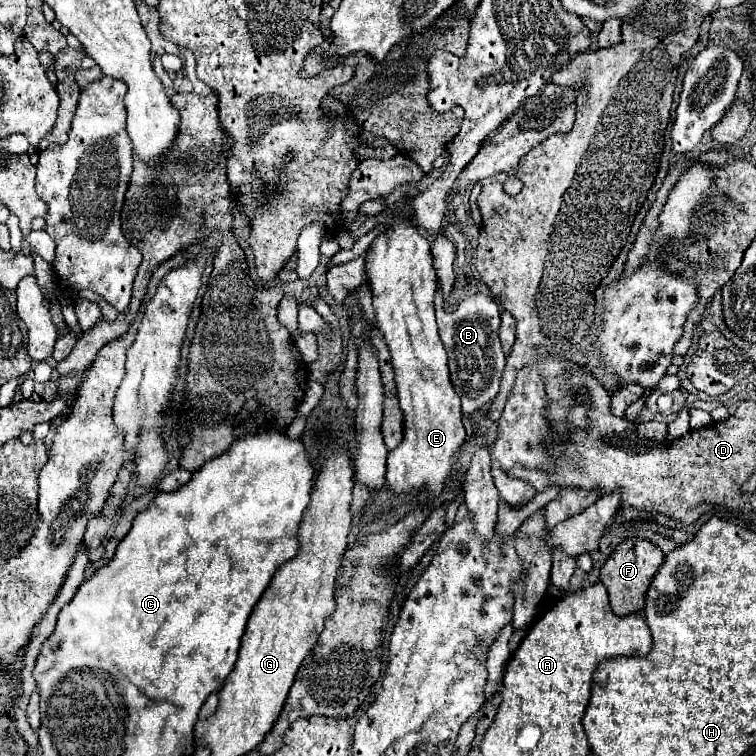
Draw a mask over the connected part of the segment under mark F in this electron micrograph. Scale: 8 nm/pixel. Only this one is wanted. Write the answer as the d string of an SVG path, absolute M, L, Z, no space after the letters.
M631 538L615 548L615 552L609 556L605 566L601 568L601 582L607 588L611 608L617 616L629 616L631 612L643 610L645 592L661 564L663 564L663 552L659 552L659 548L655 548L655 544L647 540Z

